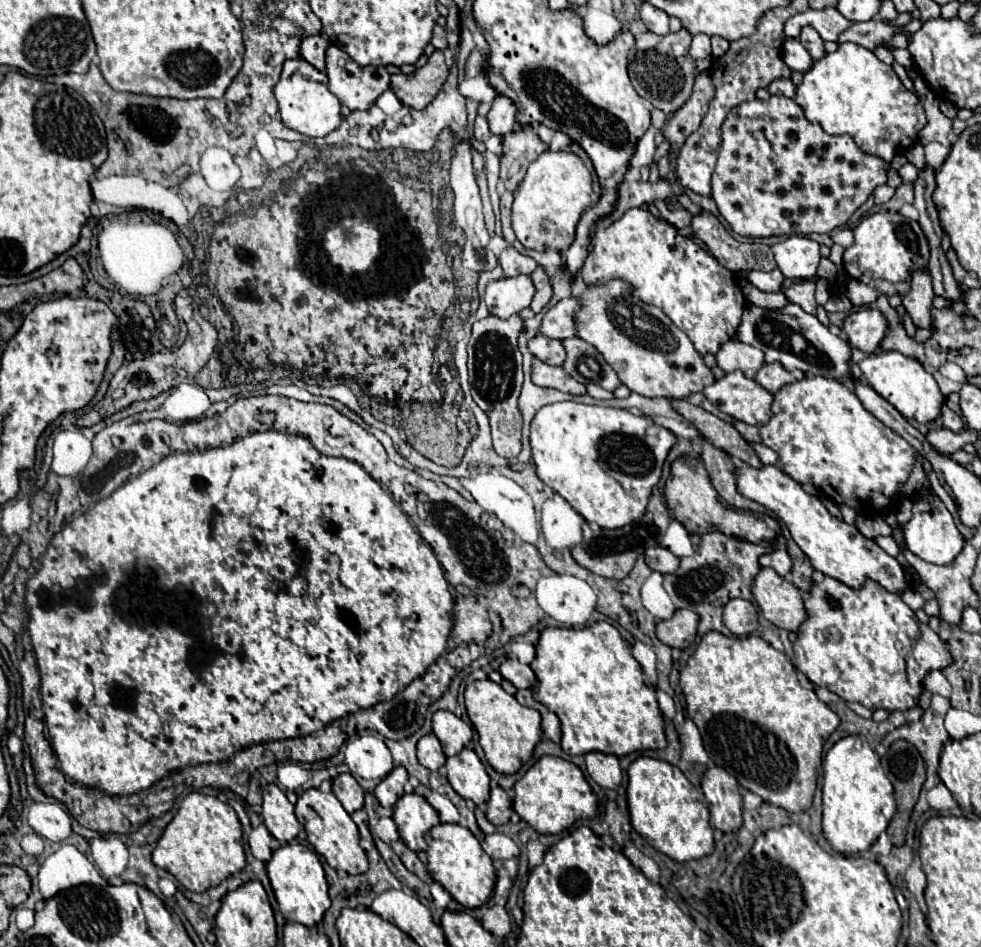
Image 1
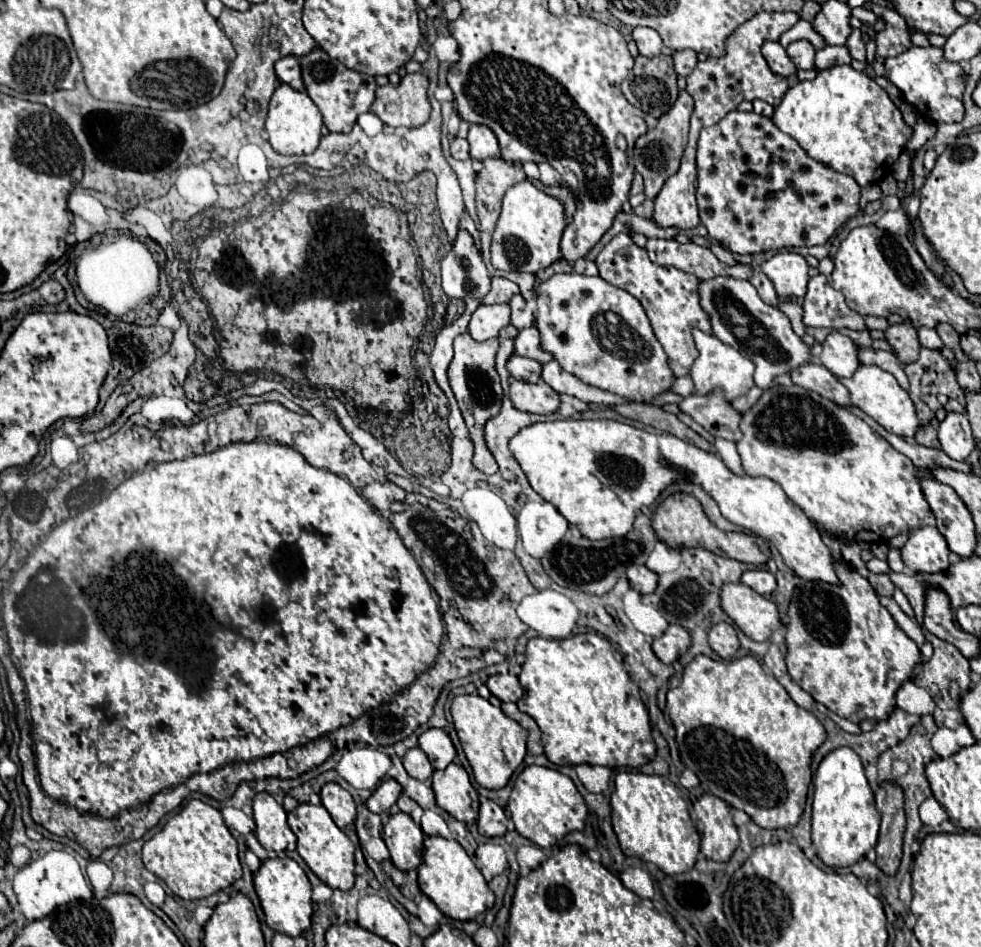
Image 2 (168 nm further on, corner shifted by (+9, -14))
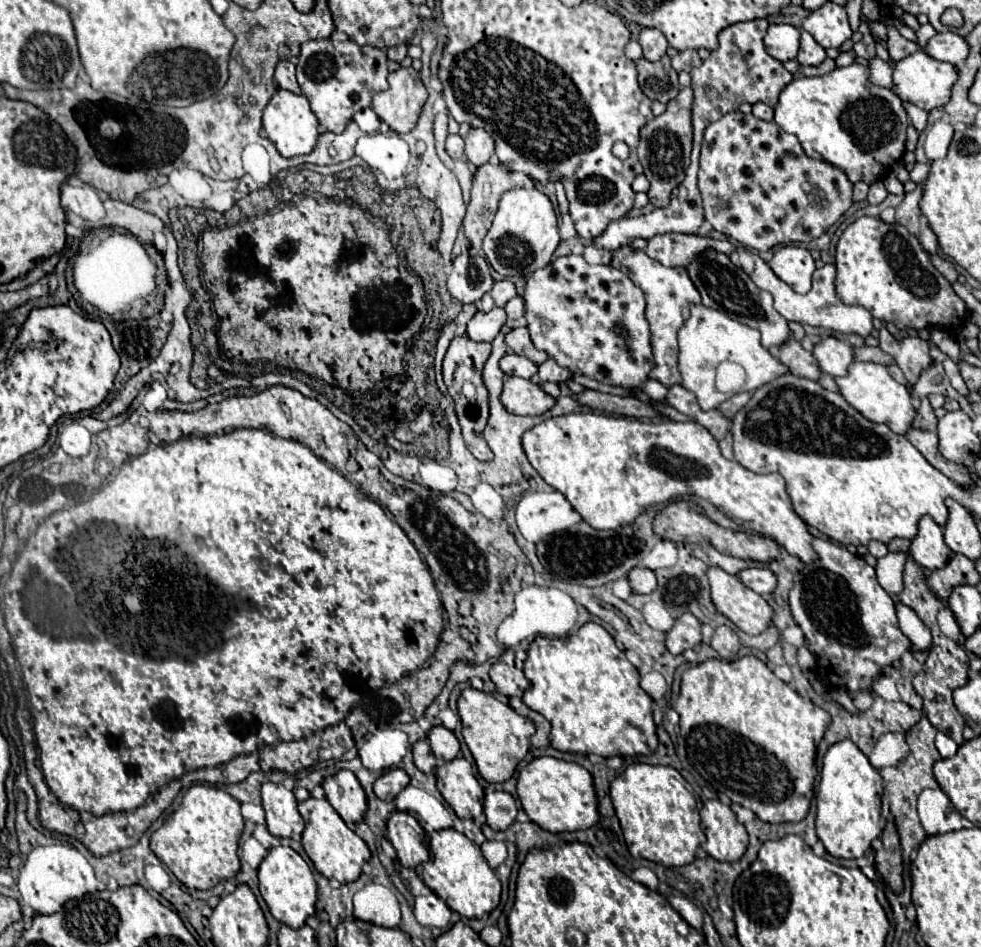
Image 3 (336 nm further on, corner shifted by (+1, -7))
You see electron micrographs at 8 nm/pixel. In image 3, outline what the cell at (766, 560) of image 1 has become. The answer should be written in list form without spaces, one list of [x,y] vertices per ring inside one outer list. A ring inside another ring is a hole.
[[[747,568],[739,572],[739,578],[747,588],[761,596],[769,596],[777,586],[777,578],[769,568]]]

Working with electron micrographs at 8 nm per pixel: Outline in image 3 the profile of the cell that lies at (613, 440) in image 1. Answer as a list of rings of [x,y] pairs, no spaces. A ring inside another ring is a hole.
[[[577,412],[547,418],[531,428],[523,436],[523,448],[541,478],[559,490],[591,528],[611,530],[631,524],[649,504],[693,494],[709,500],[737,526],[773,538],[805,564],[817,560],[811,548],[813,536],[807,532],[807,524],[793,512],[783,476],[777,472],[755,474],[739,462],[723,458],[717,440],[697,422],[663,420],[653,424]],[[665,462],[671,462],[671,466]],[[631,472],[637,474],[637,488]]]

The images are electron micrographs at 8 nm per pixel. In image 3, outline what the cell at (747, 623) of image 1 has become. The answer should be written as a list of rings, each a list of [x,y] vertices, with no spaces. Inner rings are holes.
[[[727,626],[715,628],[709,644],[711,644],[711,648],[717,650],[719,656],[725,658],[725,660],[735,660],[735,658],[737,658],[737,652],[739,652],[739,648],[741,648],[737,634],[735,634],[731,628],[727,628]]]

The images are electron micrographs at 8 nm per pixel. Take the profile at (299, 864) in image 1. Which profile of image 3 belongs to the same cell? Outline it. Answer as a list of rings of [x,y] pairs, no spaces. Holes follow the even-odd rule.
[[[275,846],[269,850],[269,854],[259,866],[259,884],[259,892],[275,920],[291,928],[301,928],[301,924],[305,924],[305,920],[315,914],[317,884],[313,872],[309,864],[291,846]]]

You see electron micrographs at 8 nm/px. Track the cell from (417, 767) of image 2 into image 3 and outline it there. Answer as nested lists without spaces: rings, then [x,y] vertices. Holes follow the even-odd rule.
[[[419,740],[413,744],[413,758],[415,758],[415,766],[425,772],[425,774],[433,774],[437,762],[435,756],[431,752],[431,746],[427,740]]]

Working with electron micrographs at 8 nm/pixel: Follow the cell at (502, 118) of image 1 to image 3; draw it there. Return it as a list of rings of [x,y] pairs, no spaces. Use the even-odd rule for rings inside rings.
[[[471,128],[469,134],[465,136],[465,158],[479,168],[485,162],[489,162],[489,158],[493,158],[493,154],[495,154],[493,140],[489,140],[489,136],[485,136],[485,132],[481,132],[481,128]]]

